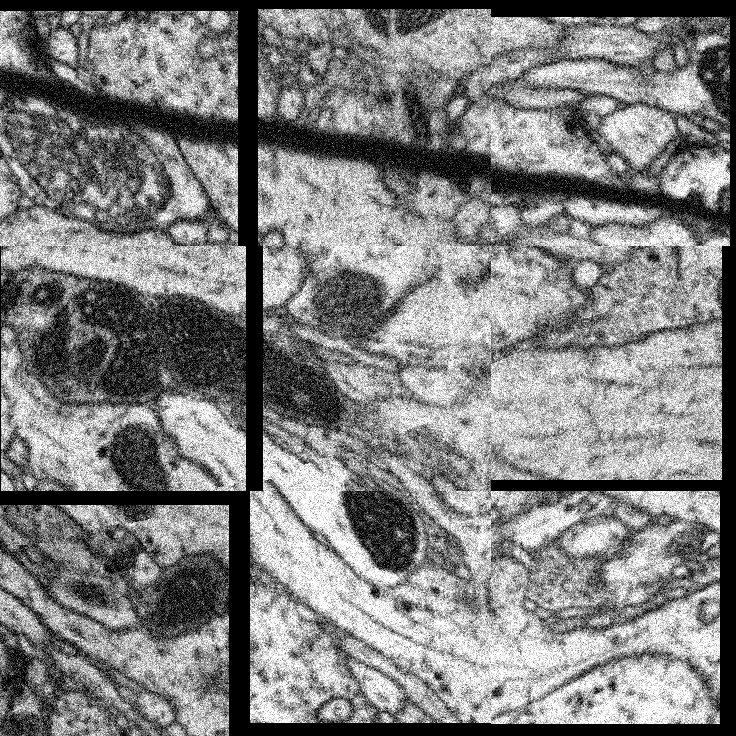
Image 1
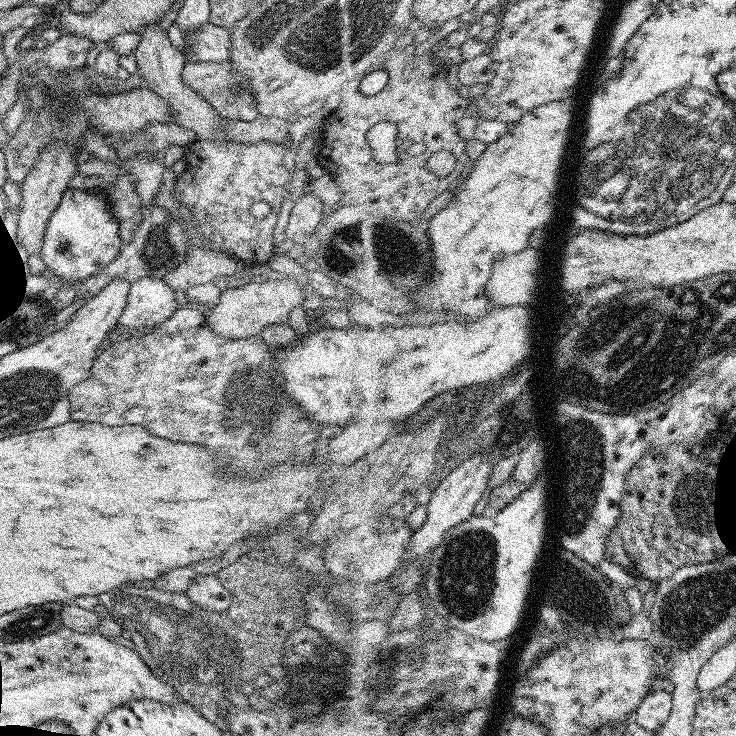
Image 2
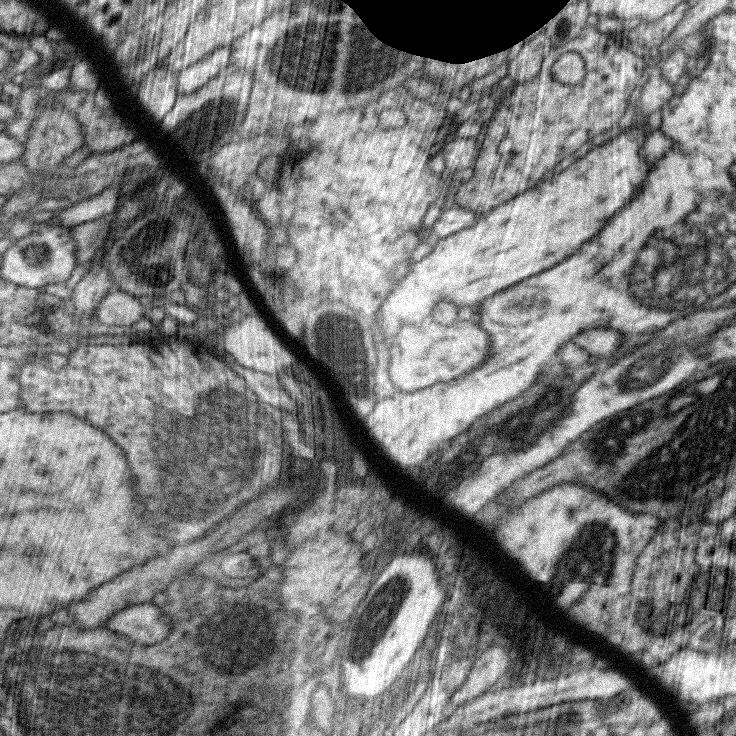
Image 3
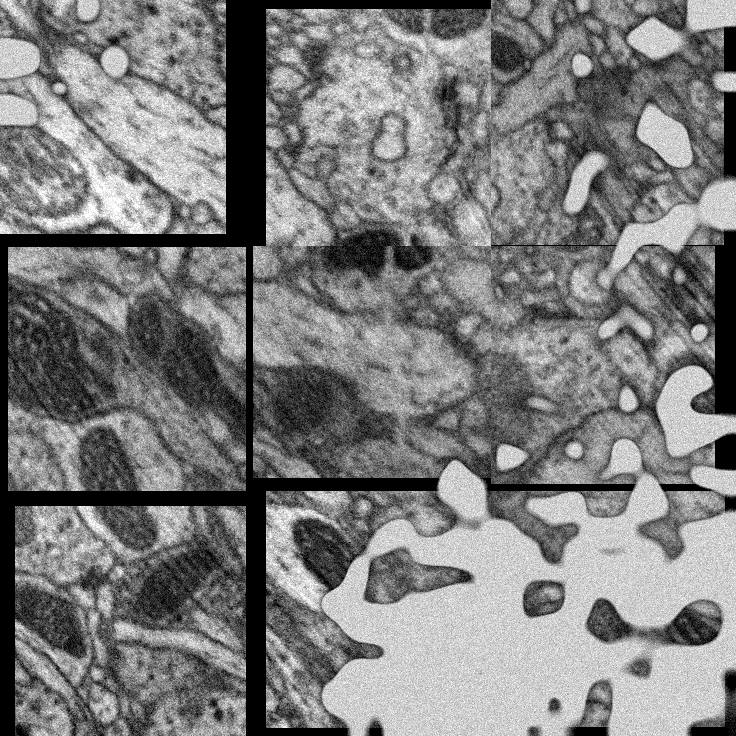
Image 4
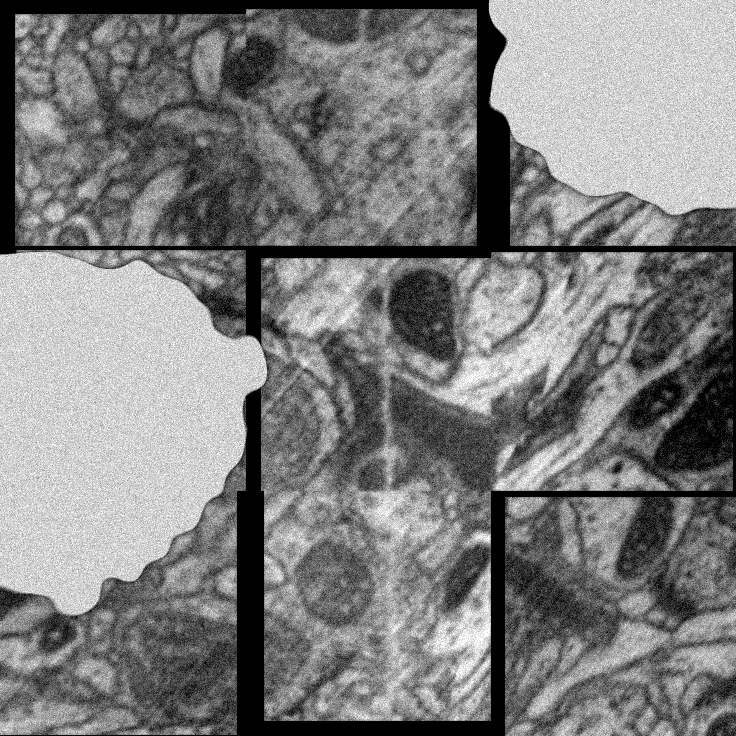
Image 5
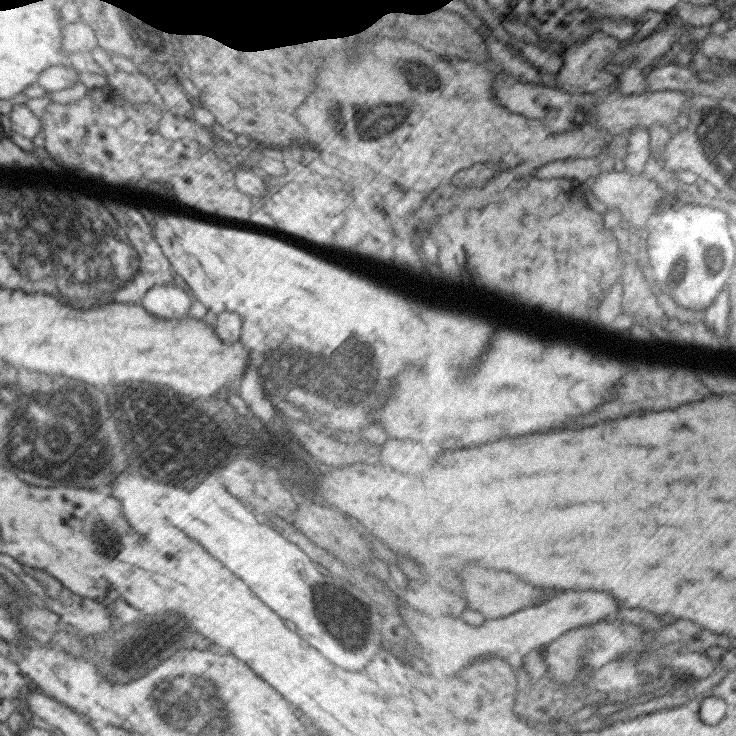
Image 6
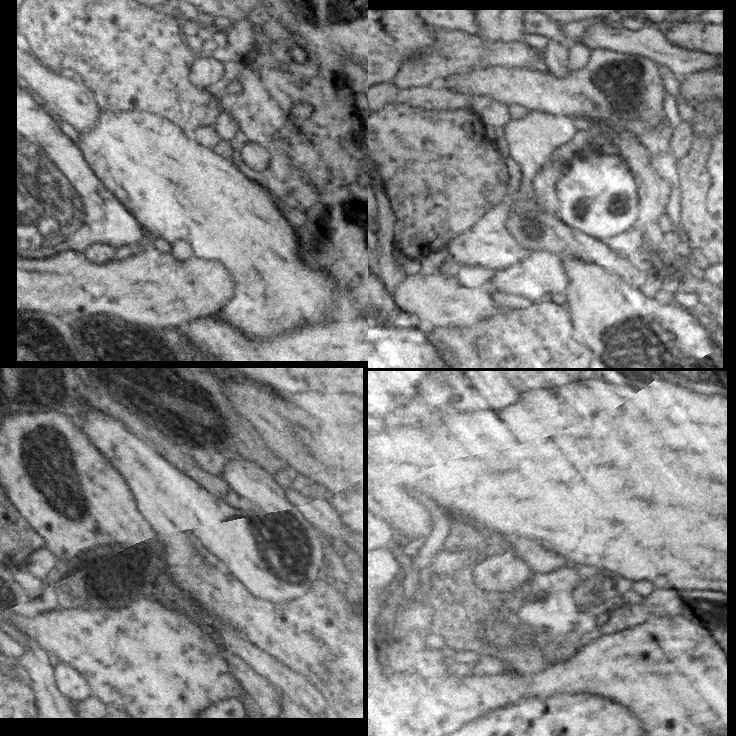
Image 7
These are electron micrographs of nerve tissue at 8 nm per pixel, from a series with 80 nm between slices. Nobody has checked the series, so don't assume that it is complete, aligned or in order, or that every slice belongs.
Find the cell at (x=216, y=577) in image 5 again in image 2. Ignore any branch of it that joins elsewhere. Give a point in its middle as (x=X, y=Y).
(x=206, y=594)

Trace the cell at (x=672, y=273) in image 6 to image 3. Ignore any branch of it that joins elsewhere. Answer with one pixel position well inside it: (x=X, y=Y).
(x=42, y=258)

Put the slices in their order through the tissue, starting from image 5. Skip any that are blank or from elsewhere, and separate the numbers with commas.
5, 3, 4, 2, 7, 1, 6

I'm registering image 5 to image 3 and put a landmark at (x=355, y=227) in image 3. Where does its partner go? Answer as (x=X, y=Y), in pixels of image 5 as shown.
(x=405, y=174)

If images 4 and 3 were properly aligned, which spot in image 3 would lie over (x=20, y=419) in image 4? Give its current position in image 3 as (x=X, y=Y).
(x=689, y=514)

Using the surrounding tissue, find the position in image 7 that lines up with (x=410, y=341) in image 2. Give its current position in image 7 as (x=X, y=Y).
(x=313, y=334)

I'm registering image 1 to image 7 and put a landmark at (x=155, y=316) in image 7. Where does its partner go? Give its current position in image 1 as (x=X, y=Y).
(x=234, y=300)

